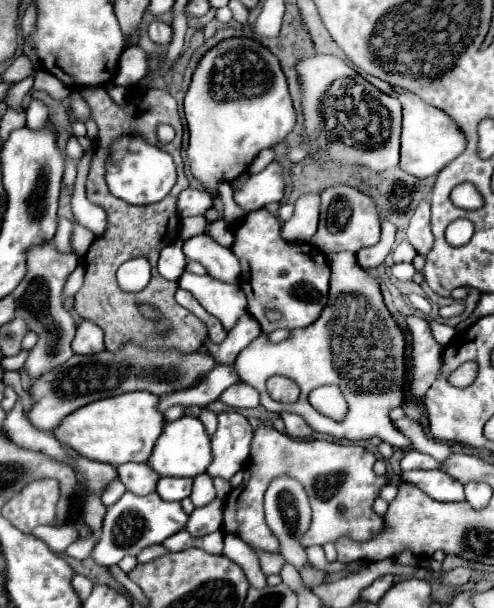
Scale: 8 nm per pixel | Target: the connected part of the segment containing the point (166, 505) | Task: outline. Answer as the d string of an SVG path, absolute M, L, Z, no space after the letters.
M126 492L114 506L108 508L100 542L92 550L90 558L100 566L114 566L118 564L126 554L136 556L142 548L152 544L162 544L172 534L186 528L188 514L182 510L180 502L164 502L156 492L148 496L132 496L132 492Z

